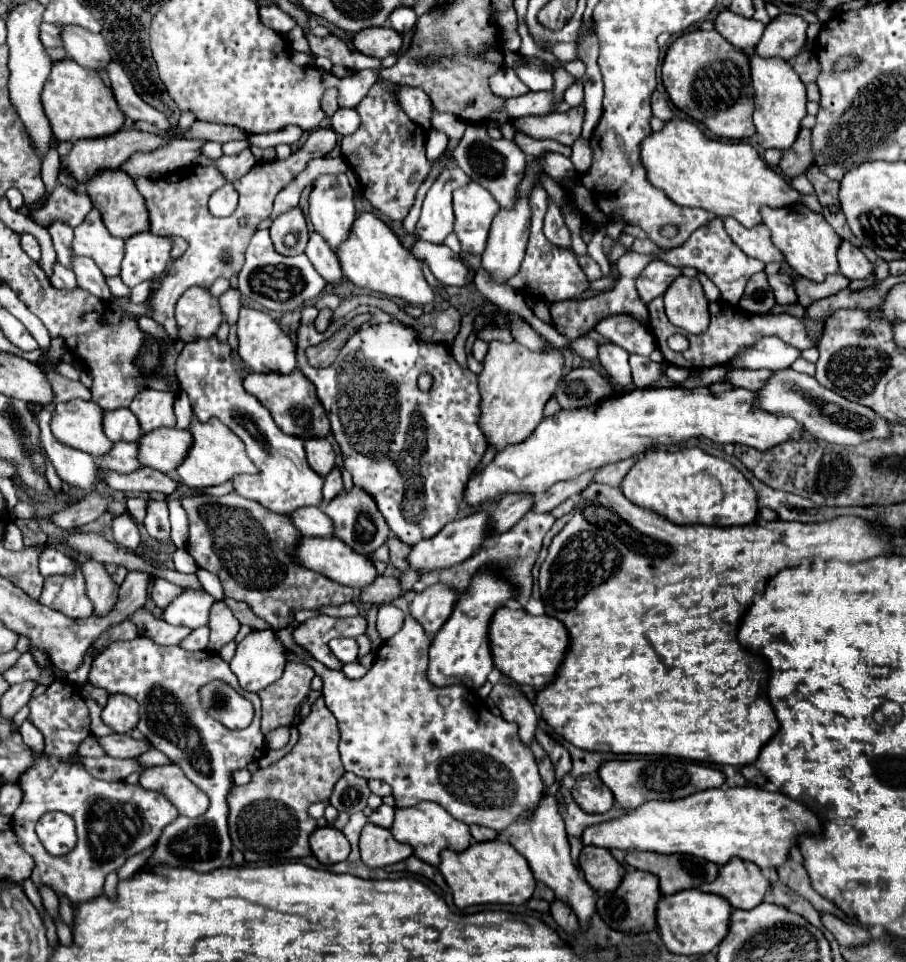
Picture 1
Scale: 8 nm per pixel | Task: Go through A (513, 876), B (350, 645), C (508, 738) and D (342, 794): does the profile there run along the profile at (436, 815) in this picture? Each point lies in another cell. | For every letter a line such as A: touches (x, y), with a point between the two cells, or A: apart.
A: touches (452, 850)
B: apart
C: touches (437, 804)
D: apart

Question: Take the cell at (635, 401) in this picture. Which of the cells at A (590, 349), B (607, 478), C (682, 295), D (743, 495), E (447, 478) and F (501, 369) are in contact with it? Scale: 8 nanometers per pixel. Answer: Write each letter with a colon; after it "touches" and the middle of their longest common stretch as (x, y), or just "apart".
A: apart
B: touches (615, 462)
C: apart
D: touches (646, 451)
E: touches (465, 488)
F: touches (522, 440)

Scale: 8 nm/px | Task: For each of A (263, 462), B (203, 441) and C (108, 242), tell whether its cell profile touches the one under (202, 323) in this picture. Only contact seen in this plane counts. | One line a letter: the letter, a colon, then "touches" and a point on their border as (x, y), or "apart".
A: touches (199, 337)
B: apart
C: apart

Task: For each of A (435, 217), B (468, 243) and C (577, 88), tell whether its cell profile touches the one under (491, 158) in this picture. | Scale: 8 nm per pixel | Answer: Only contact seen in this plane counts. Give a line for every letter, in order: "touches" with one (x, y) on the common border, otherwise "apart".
A: touches (465, 172)
B: touches (488, 191)
C: apart

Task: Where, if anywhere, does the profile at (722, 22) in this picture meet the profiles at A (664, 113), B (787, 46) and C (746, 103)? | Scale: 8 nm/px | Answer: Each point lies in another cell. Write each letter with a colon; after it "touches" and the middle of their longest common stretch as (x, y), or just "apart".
A: apart
B: touches (759, 39)
C: touches (730, 42)

